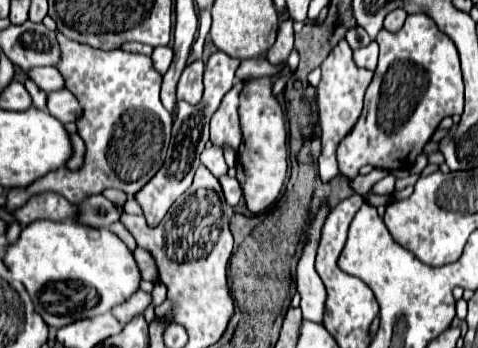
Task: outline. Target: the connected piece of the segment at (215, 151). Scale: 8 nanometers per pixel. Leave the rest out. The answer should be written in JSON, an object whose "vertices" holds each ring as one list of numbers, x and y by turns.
{"vertices":[[209,147,201,153,201,163,215,175,225,175,228,172,227,163,223,159,223,151,219,151,219,147]]}

